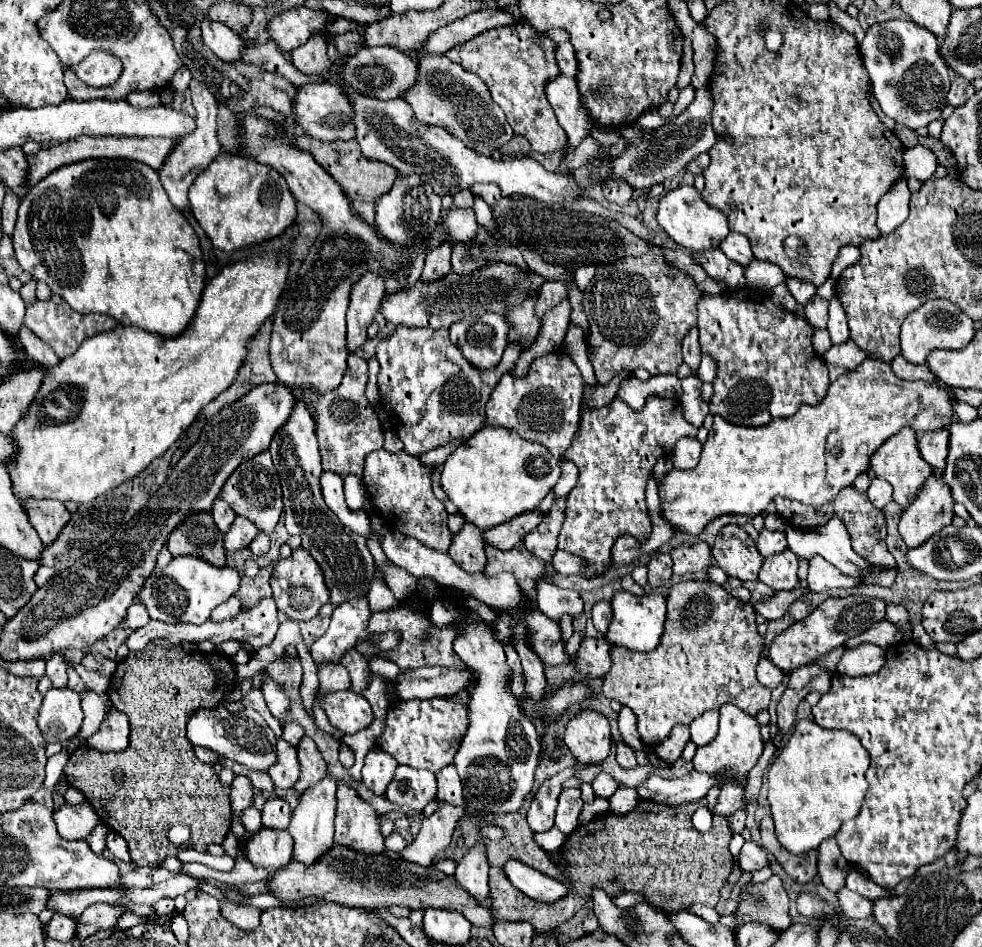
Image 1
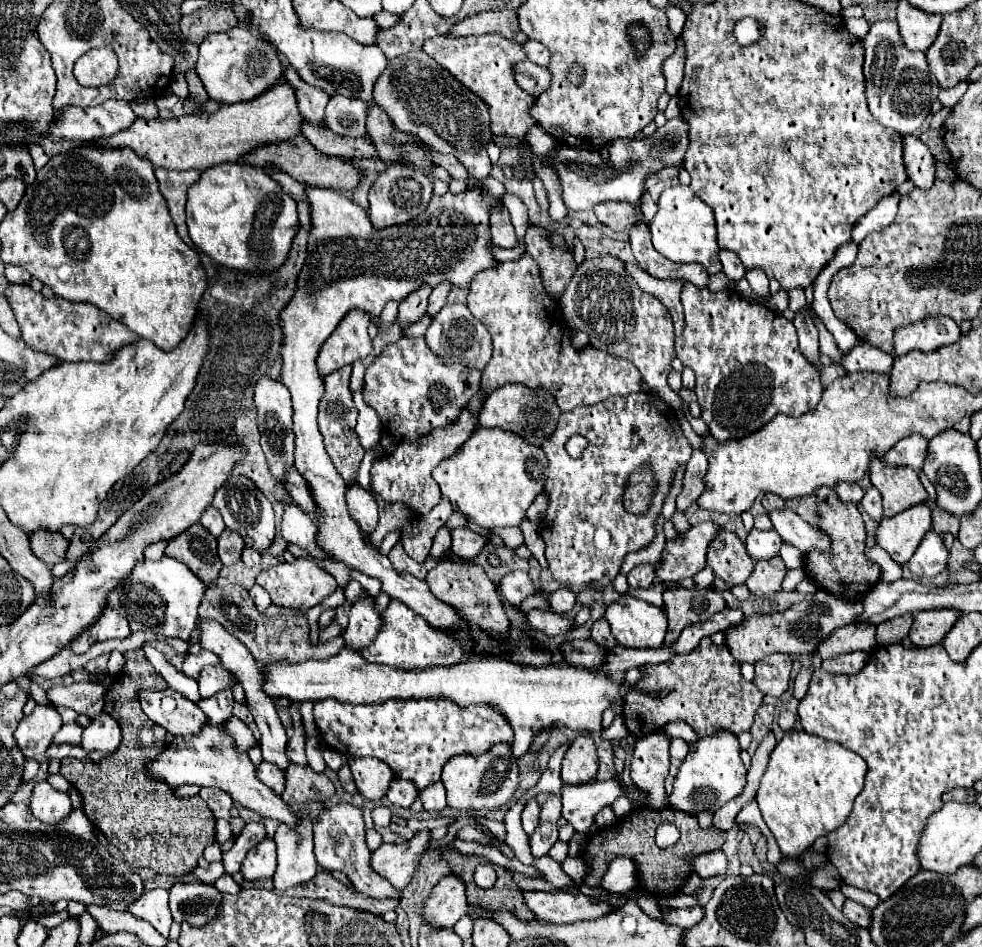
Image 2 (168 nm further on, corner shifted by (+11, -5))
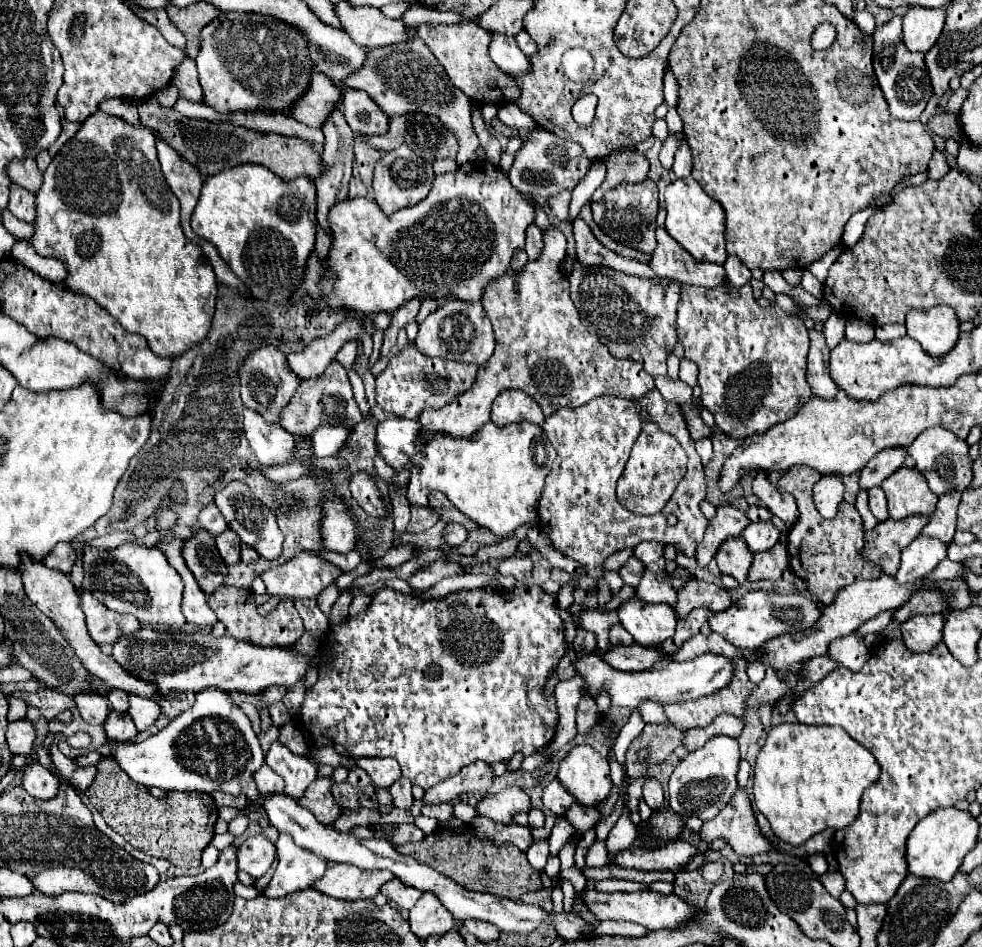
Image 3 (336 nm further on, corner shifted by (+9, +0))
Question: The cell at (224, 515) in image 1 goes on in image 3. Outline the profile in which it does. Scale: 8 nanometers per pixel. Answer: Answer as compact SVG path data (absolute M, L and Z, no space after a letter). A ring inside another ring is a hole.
M216 504L204 506L202 512L200 512L198 522L200 522L200 526L202 526L206 532L210 532L212 536L218 536L218 534L222 534L222 532L228 528L228 526L226 526L226 520L224 520L224 516L220 514L220 510L218 510Z

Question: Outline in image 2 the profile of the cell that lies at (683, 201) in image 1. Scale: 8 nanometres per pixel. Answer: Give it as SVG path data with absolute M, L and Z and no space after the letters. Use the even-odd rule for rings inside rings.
M670 185L662 191L658 199L658 213L654 215L652 223L652 245L658 253L672 261L680 263L700 263L710 275L722 271L722 263L718 259L718 243L716 243L716 225L712 209L700 201L690 187L684 185Z

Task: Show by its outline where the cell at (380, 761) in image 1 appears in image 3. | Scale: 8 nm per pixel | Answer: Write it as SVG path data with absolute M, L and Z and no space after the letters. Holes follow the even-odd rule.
M360 758L356 764L368 772L372 784L378 788L390 788L400 778L400 766L394 758Z

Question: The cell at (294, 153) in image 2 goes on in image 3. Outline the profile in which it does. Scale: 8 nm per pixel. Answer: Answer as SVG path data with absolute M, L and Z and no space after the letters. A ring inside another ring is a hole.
M154 96L144 98L138 102L140 120L150 126L160 138L172 146L184 160L188 160L194 168L200 170L202 178L218 174L226 168L240 166L240 164L260 164L270 168L282 180L294 180L302 174L310 178L318 178L322 172L322 158L310 146L310 142L296 138L296 136L280 136L274 132L256 132L242 126L234 126L230 122L210 122L210 120L196 120L182 116L174 108L164 108L158 104Z

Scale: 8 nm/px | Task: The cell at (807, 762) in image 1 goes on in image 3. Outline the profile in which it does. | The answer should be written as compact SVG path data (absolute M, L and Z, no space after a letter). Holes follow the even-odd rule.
M792 722L792 724L780 724L780 726L774 726L768 736L766 736L766 742L756 758L756 766L754 766L754 800L756 800L756 806L758 810L768 818L770 826L772 826L772 832L786 844L790 846L800 846L804 844L808 838L812 838L814 834L826 830L826 828L844 828L848 824L852 824L858 816L858 806L860 806L860 798L862 794L866 792L868 786L872 786L876 780L880 778L880 766L876 762L876 758L872 756L872 752L868 752L862 744L858 744L854 738L846 736L842 728L838 726L806 726L806 724L800 724L800 722Z

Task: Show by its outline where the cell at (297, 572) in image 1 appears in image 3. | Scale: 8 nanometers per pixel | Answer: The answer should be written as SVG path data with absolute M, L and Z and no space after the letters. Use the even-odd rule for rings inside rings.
M302 552L292 560L262 572L268 596L274 598L316 598L330 586L342 570L318 556L316 552Z

